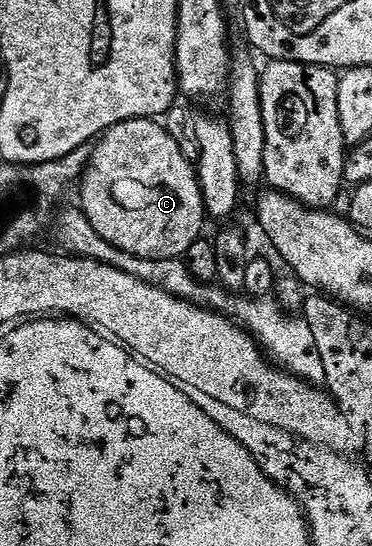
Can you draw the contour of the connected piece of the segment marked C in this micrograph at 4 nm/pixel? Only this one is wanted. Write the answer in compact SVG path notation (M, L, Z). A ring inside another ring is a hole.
M131 118L125 122L114 124L109 130L105 130L91 149L92 158L89 160L88 166L85 167L83 175L78 182L78 187L80 187L78 206L83 210L86 219L93 225L98 236L103 238L103 240L109 241L110 244L121 249L122 252L132 253L134 257L144 257L146 260L183 259L184 253L190 248L190 244L197 242L205 233L204 222L206 223L206 215L204 213L200 182L196 178L196 167L183 156L182 149L175 142L174 137L170 136L166 126L151 118Z

